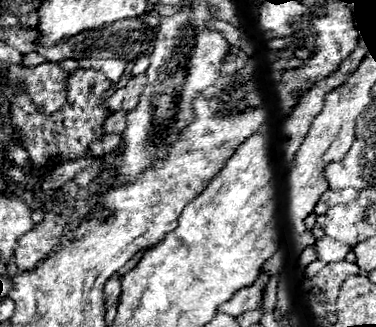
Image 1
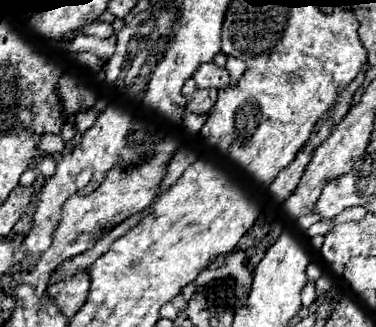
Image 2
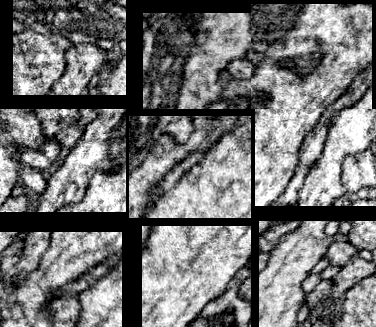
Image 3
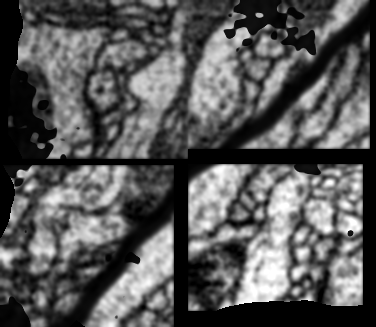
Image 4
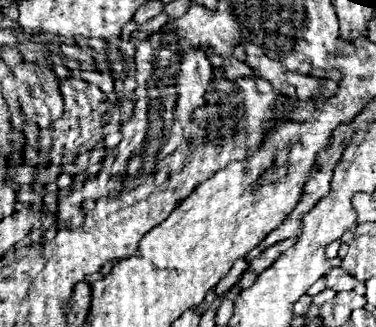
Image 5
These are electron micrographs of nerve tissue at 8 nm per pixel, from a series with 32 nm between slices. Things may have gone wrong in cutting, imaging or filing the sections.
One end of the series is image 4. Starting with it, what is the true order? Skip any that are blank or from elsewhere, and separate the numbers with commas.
4, 2, 3, 5, 1

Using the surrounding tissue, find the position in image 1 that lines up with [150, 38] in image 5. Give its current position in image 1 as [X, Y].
[171, 10]

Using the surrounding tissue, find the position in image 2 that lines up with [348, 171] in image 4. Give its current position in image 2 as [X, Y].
[335, 223]

